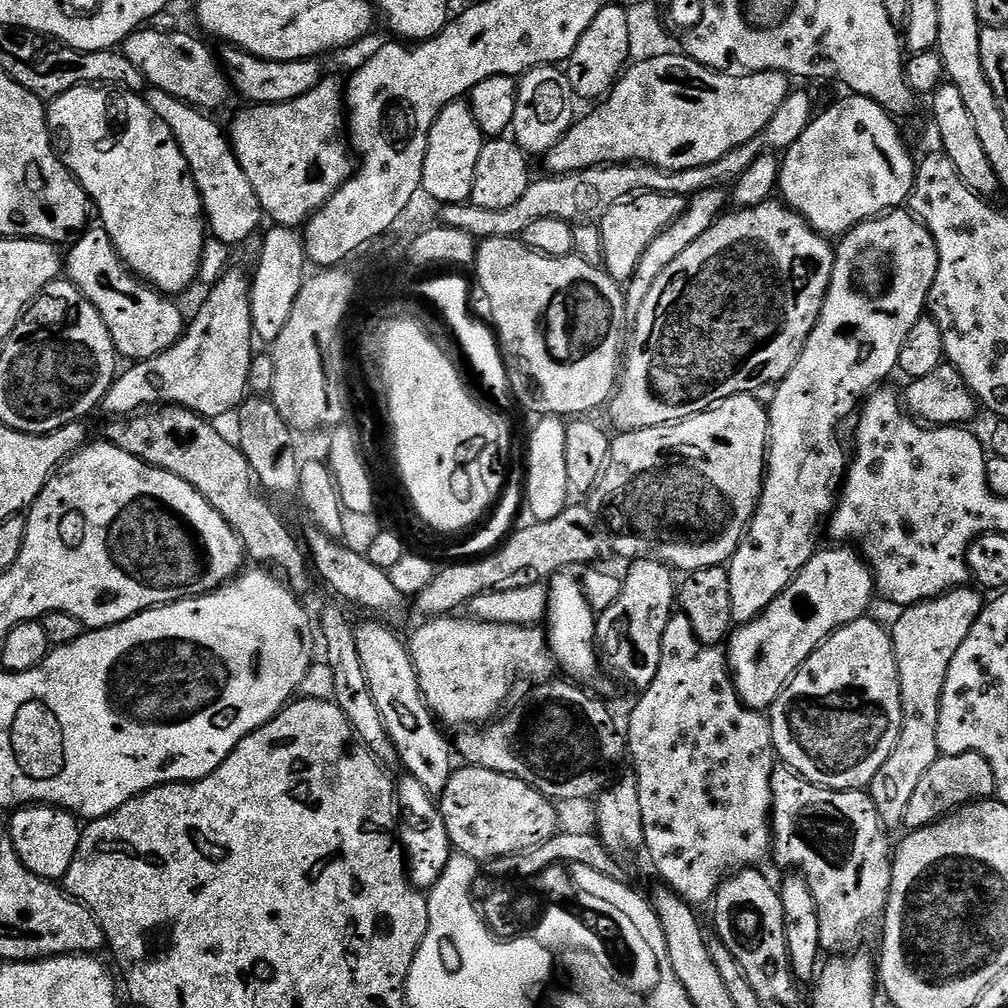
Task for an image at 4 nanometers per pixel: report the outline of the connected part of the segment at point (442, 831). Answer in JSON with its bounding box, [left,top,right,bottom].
[395,774,454,890]

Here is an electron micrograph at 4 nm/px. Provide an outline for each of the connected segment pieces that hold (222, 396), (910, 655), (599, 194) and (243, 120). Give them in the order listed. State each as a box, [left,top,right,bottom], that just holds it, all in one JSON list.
[[102,270,254,418],[870,586,985,829],[439,90,814,241],[230,75,354,229]]

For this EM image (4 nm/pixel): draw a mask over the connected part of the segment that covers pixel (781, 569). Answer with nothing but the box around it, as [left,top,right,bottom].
[727,210,938,625]

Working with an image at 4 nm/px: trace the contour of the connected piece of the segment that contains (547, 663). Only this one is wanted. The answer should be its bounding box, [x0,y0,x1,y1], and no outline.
[406,614,558,730]

